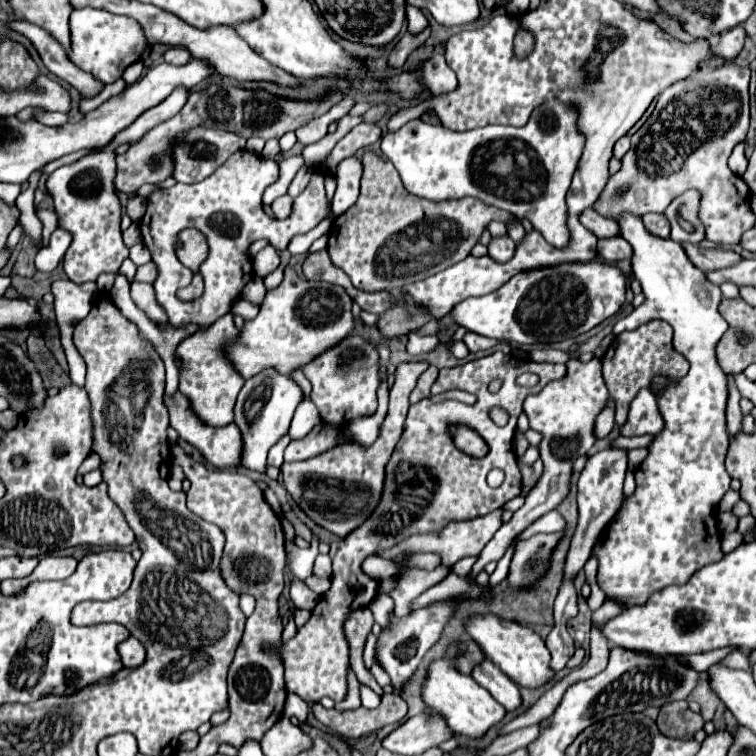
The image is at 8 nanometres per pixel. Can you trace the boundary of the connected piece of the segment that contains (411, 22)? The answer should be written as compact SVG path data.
M407 6L407 32L419 34L419 32L425 30L427 24L429 24L429 22L427 22L427 18L423 16L423 12L421 12L419 8Z

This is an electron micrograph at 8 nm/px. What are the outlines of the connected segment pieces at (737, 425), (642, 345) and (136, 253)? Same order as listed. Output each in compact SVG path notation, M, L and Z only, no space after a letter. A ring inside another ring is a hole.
M727 374L727 384L729 384L729 398L727 398L727 410L725 410L727 430L729 430L729 434L737 434L737 430L741 430L741 416L743 416L743 412L739 408L741 394L733 382L733 374Z
M651 320L631 332L623 332L613 338L611 346L603 356L603 378L609 390L609 396L615 400L615 422L625 422L629 402L637 396L641 388L649 388L649 382L655 374L669 378L683 378L689 372L689 362L673 348L673 328L663 320Z
M135 244L131 250L129 250L129 258L133 260L133 264L135 266L141 266L141 264L147 264L149 260L151 260L151 254L149 254L149 250L145 248L145 244Z

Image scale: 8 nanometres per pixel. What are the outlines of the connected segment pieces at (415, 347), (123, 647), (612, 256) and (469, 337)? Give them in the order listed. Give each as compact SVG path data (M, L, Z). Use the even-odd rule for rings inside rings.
M411 333L408 335L407 340L407 352L417 356L417 354L429 354L433 350L437 350L441 346L441 340L435 336L435 334L427 334L427 336L421 336L421 334Z
M129 636L127 640L123 640L123 642L117 646L117 652L119 652L119 656L121 656L123 666L127 666L127 668L141 666L141 662L145 660L145 648L143 648L141 642L137 642L137 638L133 638L133 636Z
M621 236L599 238L597 240L597 254L607 262L619 262L619 260L629 260L631 258L629 244Z
M465 334L465 338L463 338L463 342L465 342L465 346L467 346L467 350L469 352L479 352L479 350L487 350L487 348L493 348L493 346L497 346L499 342L497 340L493 340L493 338L481 338L479 334Z

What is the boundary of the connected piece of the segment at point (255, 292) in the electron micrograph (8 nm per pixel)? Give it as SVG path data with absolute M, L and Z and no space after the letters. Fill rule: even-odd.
M255 276L251 282L247 282L245 284L245 288L243 288L243 298L247 298L247 300L253 300L253 302L263 302L263 296L265 296L265 286L263 286L263 278L261 276Z

